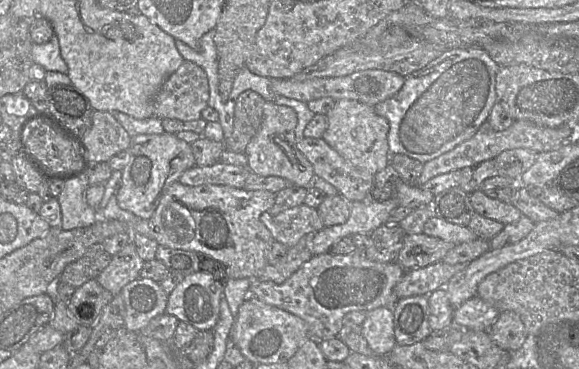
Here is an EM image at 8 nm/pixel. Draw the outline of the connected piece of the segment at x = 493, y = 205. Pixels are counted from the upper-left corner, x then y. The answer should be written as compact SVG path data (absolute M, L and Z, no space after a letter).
M481 189L470 194L470 201L475 212L504 225L518 221L523 215L513 204L504 203L498 198L490 198Z

